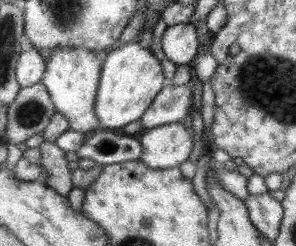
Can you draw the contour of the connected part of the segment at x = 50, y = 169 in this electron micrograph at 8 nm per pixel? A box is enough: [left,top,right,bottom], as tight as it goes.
[37,142,74,199]

